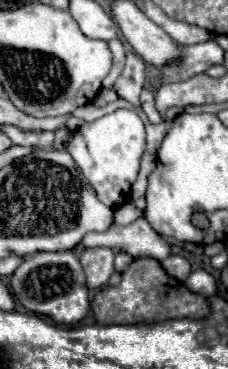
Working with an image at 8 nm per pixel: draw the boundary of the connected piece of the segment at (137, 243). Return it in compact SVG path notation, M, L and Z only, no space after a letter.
M144 217L126 227L112 225L104 233L86 233L72 251L80 253L90 247L108 247L114 251L124 251L134 259L156 257L158 261L164 261L164 257L170 255L170 245L150 227Z

